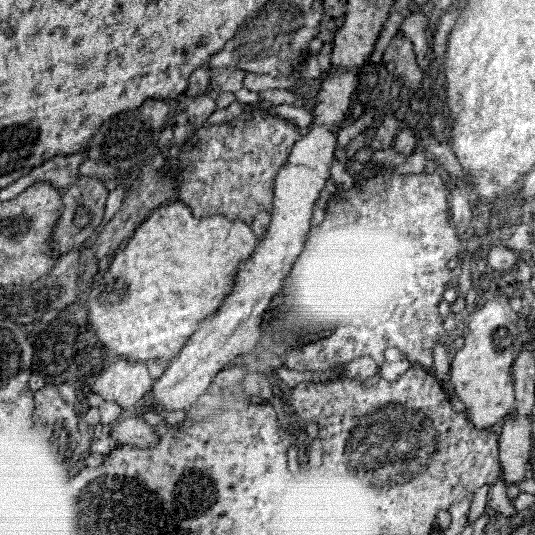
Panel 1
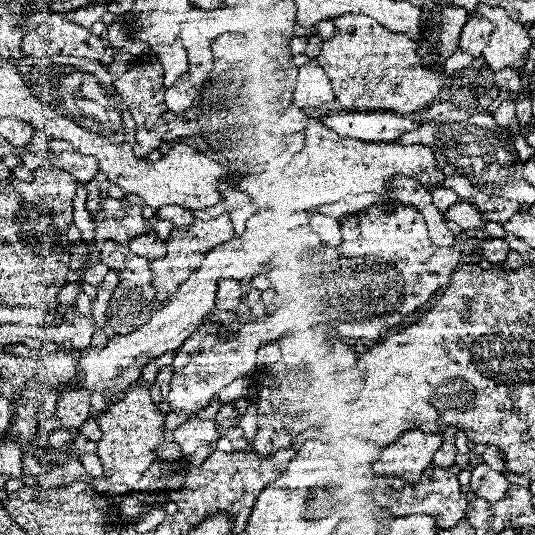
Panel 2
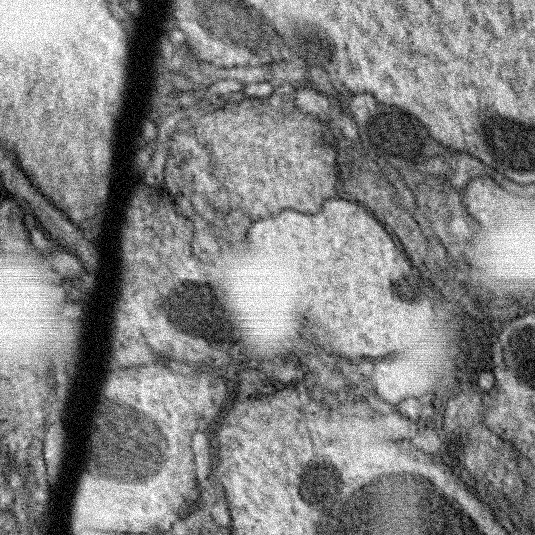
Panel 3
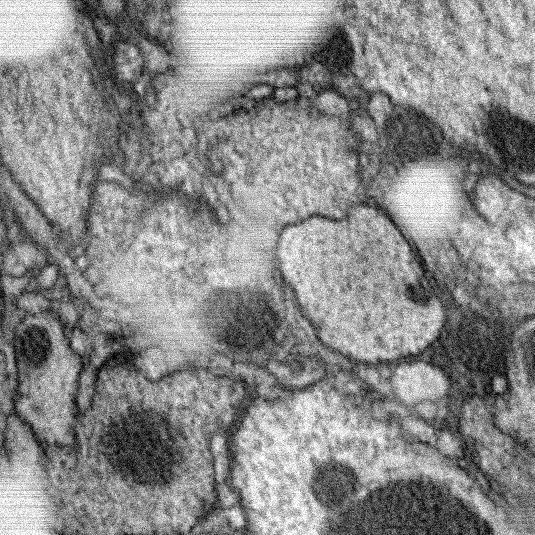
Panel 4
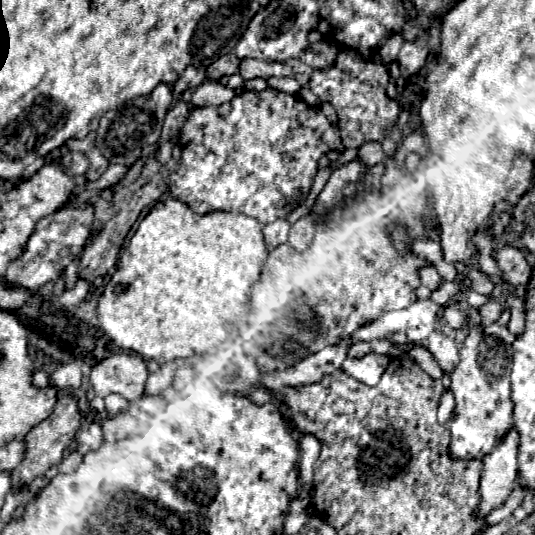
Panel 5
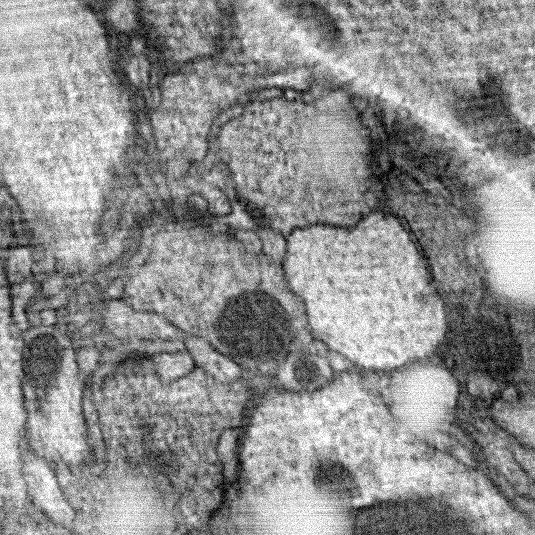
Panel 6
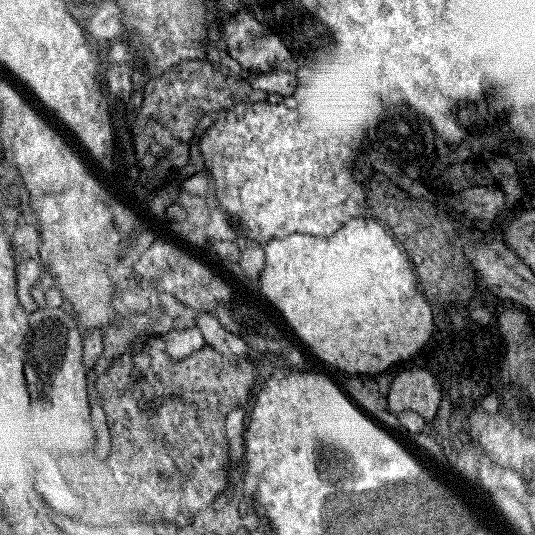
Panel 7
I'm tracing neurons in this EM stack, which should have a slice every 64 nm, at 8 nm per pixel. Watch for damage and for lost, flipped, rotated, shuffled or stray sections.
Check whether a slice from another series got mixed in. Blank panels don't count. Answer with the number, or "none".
2

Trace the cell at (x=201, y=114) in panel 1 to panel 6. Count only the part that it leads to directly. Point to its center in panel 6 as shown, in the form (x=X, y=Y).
(x=337, y=101)

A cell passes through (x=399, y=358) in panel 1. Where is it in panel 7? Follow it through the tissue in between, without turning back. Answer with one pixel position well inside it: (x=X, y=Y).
(x=180, y=343)

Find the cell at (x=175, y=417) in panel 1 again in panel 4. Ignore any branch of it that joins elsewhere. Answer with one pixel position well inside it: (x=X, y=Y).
(x=382, y=410)

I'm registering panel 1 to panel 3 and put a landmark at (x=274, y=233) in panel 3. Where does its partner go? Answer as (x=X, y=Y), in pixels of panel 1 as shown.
(x=233, y=239)

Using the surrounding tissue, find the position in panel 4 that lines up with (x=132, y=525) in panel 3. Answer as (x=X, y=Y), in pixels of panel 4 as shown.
(x=157, y=530)

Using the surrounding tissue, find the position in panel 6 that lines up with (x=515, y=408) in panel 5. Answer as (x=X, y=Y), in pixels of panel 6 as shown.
(x=20, y=408)

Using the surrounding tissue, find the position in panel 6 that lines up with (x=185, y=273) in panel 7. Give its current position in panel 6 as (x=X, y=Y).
(x=175, y=296)

